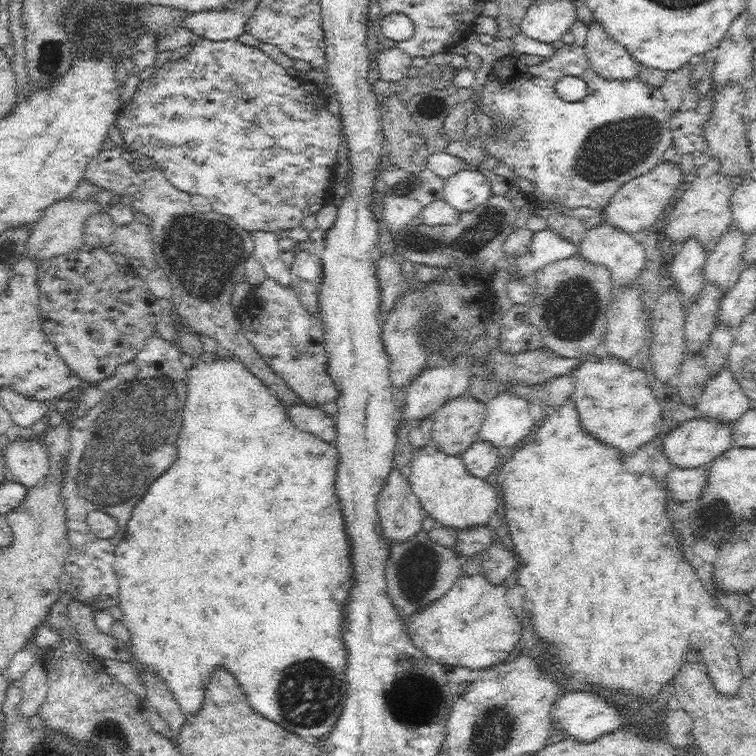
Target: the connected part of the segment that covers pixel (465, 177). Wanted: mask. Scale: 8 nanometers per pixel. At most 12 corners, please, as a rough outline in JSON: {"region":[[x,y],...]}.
{"region":[[480,171],[445,180],[443,199],[458,213],[492,196]]}

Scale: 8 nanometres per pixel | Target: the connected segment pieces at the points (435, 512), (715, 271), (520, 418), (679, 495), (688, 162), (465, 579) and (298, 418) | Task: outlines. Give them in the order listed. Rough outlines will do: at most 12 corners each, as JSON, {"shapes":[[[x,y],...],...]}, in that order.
{"shapes":[[[432,441],[408,470],[426,515],[456,530],[487,523],[496,490]],[[737,224],[708,252],[705,278],[734,286],[749,233]],[[498,391],[486,402],[479,437],[504,451],[537,423],[529,400]],[[672,466],[666,480],[674,506],[702,497],[708,466]],[[711,98],[675,110],[671,122],[675,160],[689,184],[710,156],[702,125]],[[462,573],[421,609],[396,609],[446,669],[509,660],[522,620],[504,581]],[[318,406],[288,408],[300,429],[325,441],[337,435],[335,417]]]}

